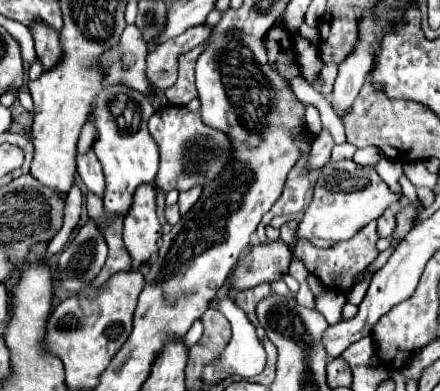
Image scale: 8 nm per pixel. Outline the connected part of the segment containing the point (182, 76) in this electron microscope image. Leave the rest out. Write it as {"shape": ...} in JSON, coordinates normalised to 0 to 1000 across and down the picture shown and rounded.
{"shape":[[[468,110],[450,115],[445,125],[409,141],[405,166],[409,166],[409,187],[405,187],[405,207],[395,223],[377,228],[377,248],[391,269],[427,269],[436,253],[450,248],[443,217],[443,166],[450,141],[459,141],[459,125],[468,125]]]}

